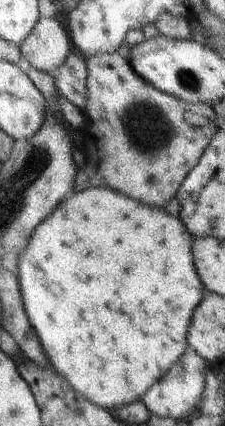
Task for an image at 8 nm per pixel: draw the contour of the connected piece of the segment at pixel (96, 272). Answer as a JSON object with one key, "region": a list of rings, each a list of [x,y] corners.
{"region":[[[92,187],[92,189],[77,191],[58,205],[57,209],[37,226],[31,234],[28,246],[22,253],[17,264],[16,277],[23,298],[26,316],[48,357],[50,367],[61,377],[64,377],[71,389],[79,396],[84,396],[91,403],[103,409],[117,410],[122,405],[142,400],[148,389],[151,389],[167,373],[174,363],[185,353],[187,349],[187,330],[194,318],[196,307],[202,302],[203,293],[206,291],[197,270],[193,257],[194,237],[186,230],[182,221],[164,209],[142,205],[140,201],[134,201],[130,197],[118,195],[110,188]]]}

